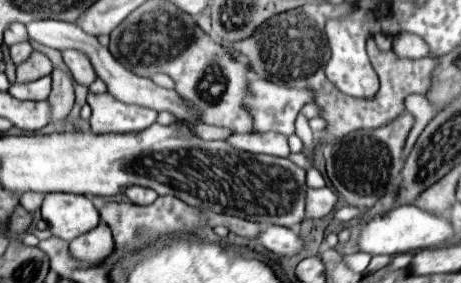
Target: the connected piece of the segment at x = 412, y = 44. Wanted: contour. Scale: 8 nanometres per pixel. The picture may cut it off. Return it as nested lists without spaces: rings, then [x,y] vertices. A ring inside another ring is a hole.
[[[401,34],[393,38],[393,52],[401,58],[409,58],[409,60],[417,60],[423,56],[429,56],[429,48],[427,44],[413,34]]]

